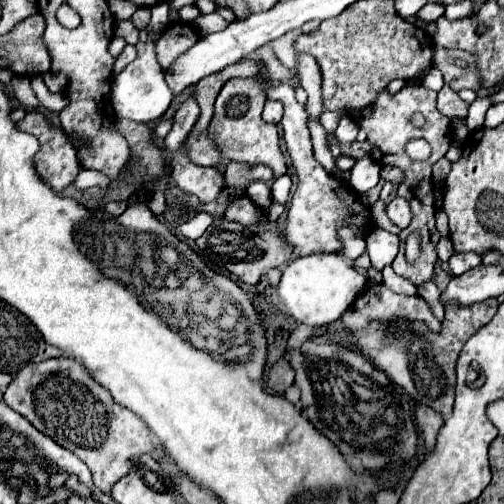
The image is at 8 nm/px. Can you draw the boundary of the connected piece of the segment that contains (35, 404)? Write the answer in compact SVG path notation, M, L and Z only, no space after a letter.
M66 356L24 366L4 392L4 402L42 434L74 452L92 470L94 484L104 494L110 494L114 482L134 468L134 456L154 450L150 428L134 412L116 404L80 362Z

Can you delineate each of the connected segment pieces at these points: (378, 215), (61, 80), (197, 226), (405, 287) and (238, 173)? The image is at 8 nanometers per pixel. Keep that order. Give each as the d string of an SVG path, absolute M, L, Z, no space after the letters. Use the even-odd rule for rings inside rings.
M378 200L371 208L372 220L374 224L388 232L393 234L399 234L400 228L398 228L392 221L388 218L386 214L386 204L382 200Z
M46 72L46 74L42 74L42 78L44 78L44 84L48 86L50 92L64 92L64 88L66 88L66 78L64 78L62 74Z
M198 212L198 214L192 214L184 224L178 226L178 232L184 236L184 238L190 238L190 240L196 240L200 238L206 228L212 224L212 216L206 214L206 212Z
M386 266L382 270L382 284L386 284L390 290L394 290L396 294L404 294L404 296L416 296L416 286L412 282L408 282L406 278L394 274L394 270L390 266Z
M226 162L226 172L224 172L224 184L232 188L248 188L250 182L254 180L270 180L272 174L266 166L250 166L250 164L240 164L240 162Z

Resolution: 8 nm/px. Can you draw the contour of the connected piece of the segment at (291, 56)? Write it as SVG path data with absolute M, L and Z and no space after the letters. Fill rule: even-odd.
M290 30L290 32L286 32L282 38L276 38L274 42L270 42L270 46L272 46L272 50L276 52L278 60L280 60L286 68L290 68L290 70L294 70L294 66L296 66L296 54L294 54L294 48L292 48L292 44L294 44L294 40L296 40L296 34L298 34L298 32Z

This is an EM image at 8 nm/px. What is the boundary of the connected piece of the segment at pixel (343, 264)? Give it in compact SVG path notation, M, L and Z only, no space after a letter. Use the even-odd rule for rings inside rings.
M310 254L296 258L282 270L278 294L296 322L320 328L340 320L342 314L354 304L354 298L358 298L358 292L364 290L364 286L366 278L356 272L350 260L342 258L340 254Z

